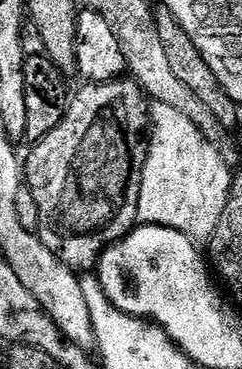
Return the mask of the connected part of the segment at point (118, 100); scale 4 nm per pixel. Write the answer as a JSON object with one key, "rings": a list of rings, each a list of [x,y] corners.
{"rings":[[[119,78],[117,80],[109,80],[103,84],[87,83],[82,87],[86,88],[80,89],[75,96],[73,93],[60,126],[56,126],[56,130],[52,130],[52,134],[48,134],[43,140],[37,141],[31,147],[34,149],[31,150],[30,157],[27,160],[25,157],[24,160],[24,183],[31,188],[32,195],[36,198],[37,209],[39,210],[39,226],[36,235],[40,238],[40,242],[44,242],[44,246],[48,246],[52,250],[52,254],[56,254],[56,258],[61,264],[66,264],[75,270],[81,270],[81,268],[93,269],[103,249],[113,244],[114,241],[122,239],[123,236],[127,236],[139,223],[138,195],[140,194],[144,162],[146,161],[148,133],[152,127],[148,97],[134,79]]]}

